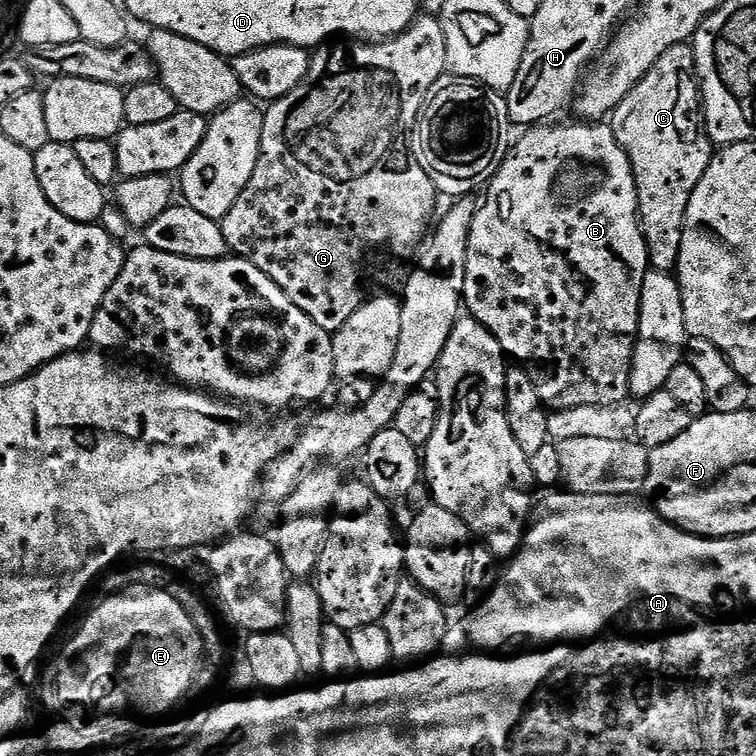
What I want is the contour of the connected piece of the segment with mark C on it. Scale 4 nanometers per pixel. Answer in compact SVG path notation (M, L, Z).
M693 45L670 46L610 113L610 126L634 170L648 263L652 268L672 272L682 250L684 219L690 198L714 155L714 145L702 123L702 97Z

